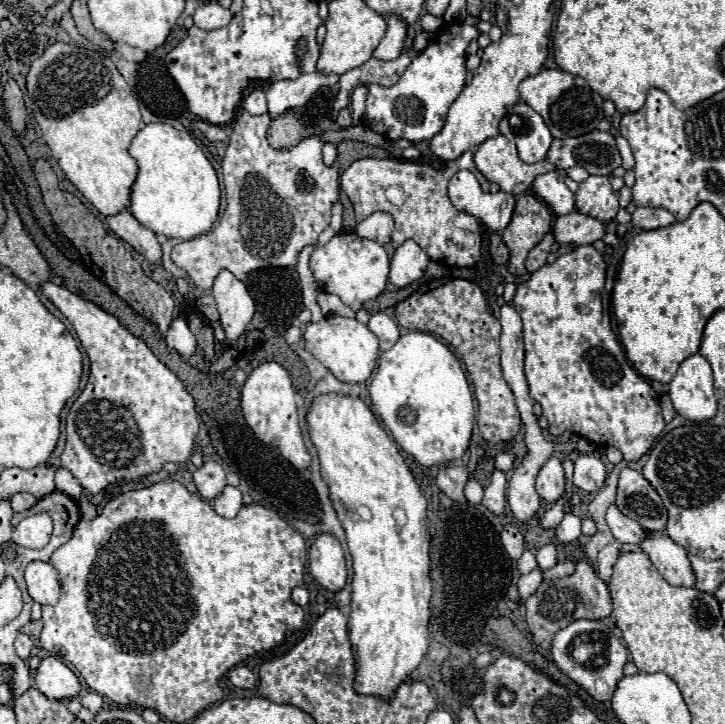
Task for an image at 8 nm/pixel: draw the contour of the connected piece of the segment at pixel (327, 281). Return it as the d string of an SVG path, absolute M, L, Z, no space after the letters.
M337 233L327 245L315 247L309 267L325 293L341 297L345 305L349 305L353 311L359 311L365 301L375 299L385 289L389 275L389 255L377 241L361 239L355 233Z

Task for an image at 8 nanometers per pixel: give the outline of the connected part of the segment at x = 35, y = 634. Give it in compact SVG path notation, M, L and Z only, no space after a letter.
M29 621L21 631L33 639L33 643L36 647L40 647L39 635L41 629L43 629L43 621Z

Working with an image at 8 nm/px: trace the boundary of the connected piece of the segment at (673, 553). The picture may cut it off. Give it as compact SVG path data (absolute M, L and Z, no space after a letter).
M647 531L639 547L649 555L651 563L671 585L683 587L695 585L695 575L687 559L687 551L675 541L671 541L669 535L661 531Z

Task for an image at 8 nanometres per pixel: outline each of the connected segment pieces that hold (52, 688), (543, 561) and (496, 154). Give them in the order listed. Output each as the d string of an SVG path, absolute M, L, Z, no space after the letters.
M45 657L35 673L35 687L47 699L73 699L81 691L75 673L57 657Z
M543 545L537 551L537 563L539 563L539 571L547 571L557 563L557 551L555 545Z
M503 135L491 137L481 143L473 157L477 169L485 175L485 179L497 183L505 193L511 195L525 193L537 175L555 169L555 165L547 159L541 159L533 165L523 163L517 155L517 147Z

